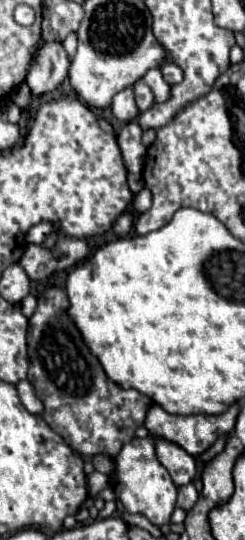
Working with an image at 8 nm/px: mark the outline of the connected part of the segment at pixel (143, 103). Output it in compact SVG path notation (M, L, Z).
M138 80L134 84L134 98L136 98L136 106L140 112L148 110L152 104L154 104L154 96L152 96L152 90L144 84L144 80Z

